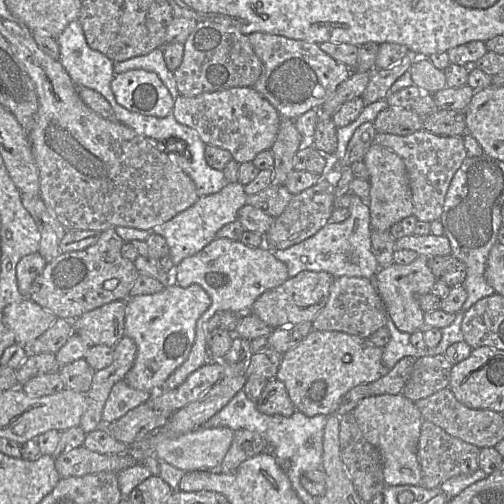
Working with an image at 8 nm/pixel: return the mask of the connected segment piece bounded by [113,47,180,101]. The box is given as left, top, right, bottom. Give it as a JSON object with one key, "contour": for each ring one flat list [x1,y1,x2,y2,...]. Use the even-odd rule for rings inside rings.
{"contour":[[161,47,153,50,149,54,137,56,119,63,113,63,113,65,115,74,136,69,154,72,168,88,172,98,175,101,180,96,174,73,166,67,163,50]]}

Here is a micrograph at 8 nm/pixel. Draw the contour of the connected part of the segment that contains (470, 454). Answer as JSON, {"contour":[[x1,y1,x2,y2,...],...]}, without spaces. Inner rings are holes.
{"contour":[[423,420,418,441,417,458,421,468,419,486,438,488,448,479,456,476,468,476,479,469,480,448,451,436,435,424]]}

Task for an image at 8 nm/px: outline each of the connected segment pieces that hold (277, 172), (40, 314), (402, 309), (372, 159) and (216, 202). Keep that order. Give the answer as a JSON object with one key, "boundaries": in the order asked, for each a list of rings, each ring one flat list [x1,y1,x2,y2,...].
{"boundaries":[[[282,120,276,140,270,151,273,154,273,178,270,186,285,185,292,171,293,159,298,150,304,145,294,120]],[[29,298,12,303,3,311,4,324,14,333,16,343,28,346,46,332,57,317]],[[419,255,408,265,391,265,379,268,374,276,376,291,380,295,388,315,401,332,412,334,425,327,424,312,420,307,420,298,430,292,436,278,428,267,428,256]],[[376,143,366,151,362,161,369,172,371,230,389,232,392,225,413,215,412,192,405,164,396,153]],[[238,182,228,183,219,192,200,197,195,204,185,211,151,229,152,233,161,235,166,239,169,246,169,256,175,268,183,259,195,255,211,243,222,227,237,219,238,211,246,205,247,195,244,186]]]}

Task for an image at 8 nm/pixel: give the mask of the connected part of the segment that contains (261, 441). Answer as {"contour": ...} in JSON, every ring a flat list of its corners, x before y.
{"contour":[[249,430,235,431,231,447,221,465,218,469,209,471,233,472,242,462,266,451,268,447,266,440,256,432]]}

